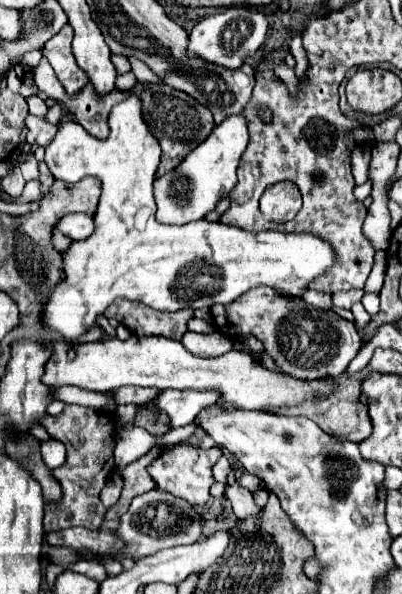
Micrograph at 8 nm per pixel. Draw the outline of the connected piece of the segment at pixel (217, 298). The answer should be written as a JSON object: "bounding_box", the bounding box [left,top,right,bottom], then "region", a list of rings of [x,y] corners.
{"bounding_box":[41,95,335,357],"region":[[[131,95],[129,99],[121,101],[119,105],[113,107],[111,111],[111,117],[109,117],[109,127],[111,127],[111,133],[105,141],[99,141],[95,137],[91,137],[79,123],[75,121],[63,121],[59,123],[59,131],[57,135],[53,137],[53,141],[45,147],[45,163],[49,167],[49,171],[53,173],[55,179],[63,179],[68,183],[76,183],[83,179],[85,175],[95,175],[101,179],[103,183],[103,193],[101,193],[101,201],[99,201],[99,209],[97,209],[97,215],[95,215],[95,231],[87,237],[87,239],[81,239],[81,241],[71,241],[69,249],[61,253],[63,257],[63,273],[65,273],[65,279],[51,291],[49,299],[45,301],[43,305],[43,313],[41,313],[41,323],[45,329],[61,335],[61,339],[69,345],[69,357],[75,357],[75,345],[79,345],[79,339],[91,331],[93,327],[99,327],[97,323],[97,317],[101,317],[105,313],[105,309],[119,297],[123,299],[129,299],[129,301],[141,301],[153,309],[159,309],[159,311],[177,311],[177,309],[183,309],[183,307],[191,307],[191,309],[197,309],[197,307],[211,307],[213,303],[231,303],[235,301],[241,293],[253,289],[253,287],[259,287],[259,285],[267,285],[267,287],[273,287],[277,291],[283,291],[285,295],[293,295],[293,297],[301,297],[305,291],[309,291],[309,285],[323,273],[327,273],[333,265],[335,265],[335,249],[329,241],[317,237],[317,235],[311,235],[311,233],[281,233],[281,231],[261,231],[261,233],[253,233],[253,231],[245,231],[245,229],[237,229],[237,227],[229,227],[229,225],[223,225],[223,223],[215,223],[215,221],[191,221],[191,223],[185,223],[185,225],[163,225],[163,223],[157,223],[155,219],[155,195],[153,195],[153,181],[155,181],[155,171],[157,171],[157,165],[159,165],[159,157],[161,157],[161,147],[157,143],[157,139],[153,139],[153,135],[149,135],[149,129],[141,117],[141,103],[135,95]]]}

